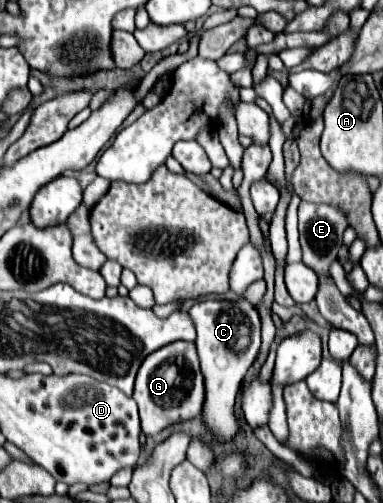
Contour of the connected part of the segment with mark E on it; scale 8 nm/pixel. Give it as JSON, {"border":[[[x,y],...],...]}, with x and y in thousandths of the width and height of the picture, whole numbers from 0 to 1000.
{"border":[[[783,402],[783,410],[778,410],[778,457],[783,457],[794,525],[809,529],[825,545],[856,545],[856,529],[883,509],[883,497],[893,489],[893,465],[903,453],[909,453],[909,433],[877,410]]]}

